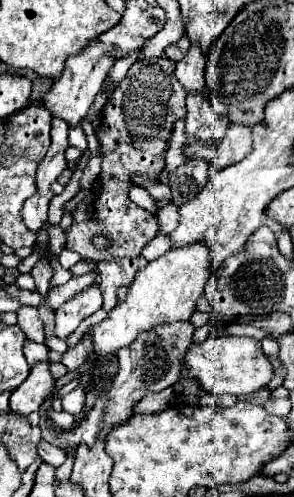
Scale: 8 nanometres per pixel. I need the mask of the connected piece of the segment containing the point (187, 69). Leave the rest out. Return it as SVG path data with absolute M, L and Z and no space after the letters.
M192 45L190 51L186 53L186 57L176 63L174 75L176 75L176 79L182 83L182 87L188 93L206 95L204 65L206 65L206 57L204 57L204 53L196 45Z

